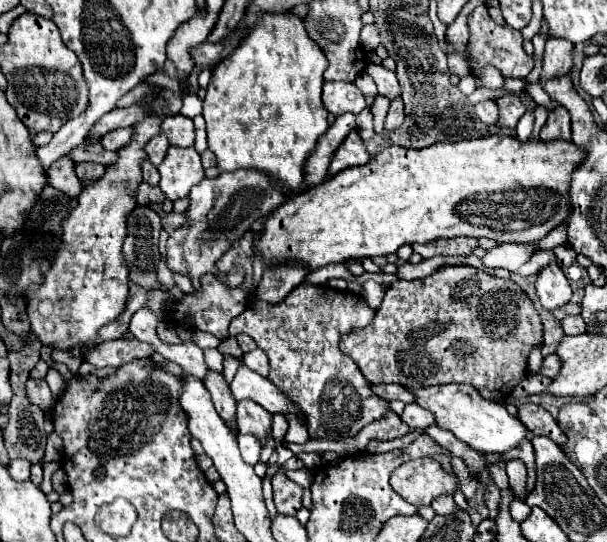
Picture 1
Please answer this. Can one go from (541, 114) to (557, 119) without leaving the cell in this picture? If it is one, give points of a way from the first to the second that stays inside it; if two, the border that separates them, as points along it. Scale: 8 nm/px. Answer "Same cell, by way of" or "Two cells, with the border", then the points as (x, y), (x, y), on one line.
Two cells, with the border (539, 139), (540, 130), (542, 130), (542, 126), (546, 124), (546, 120), (548, 120), (548, 114), (550, 114), (550, 112)

